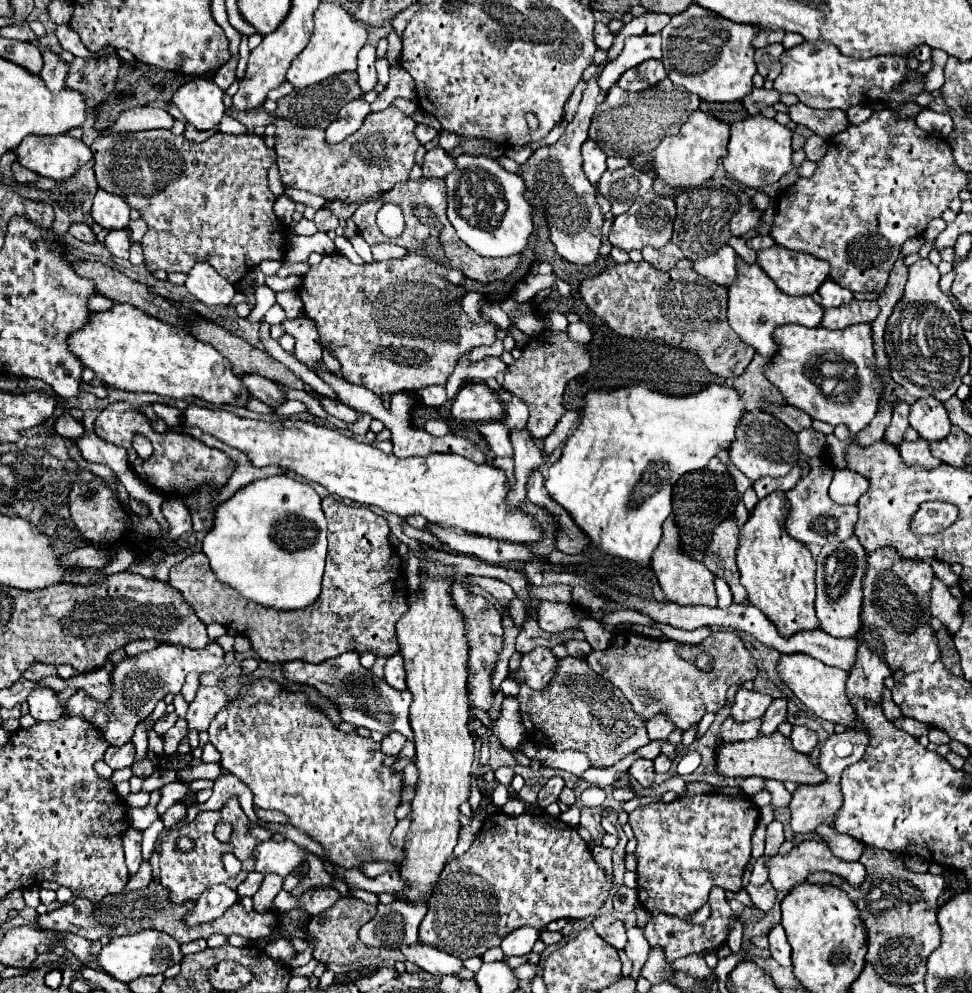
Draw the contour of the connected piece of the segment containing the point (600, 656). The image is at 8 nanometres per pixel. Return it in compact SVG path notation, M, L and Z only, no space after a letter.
M618 630L610 642L610 646L602 652L590 652L588 664L590 668L608 680L612 686L620 688L620 692L632 704L632 710L642 718L650 720L656 714L664 714L668 722L672 722L678 730L686 732L696 726L706 712L718 712L726 702L726 690L730 686L738 686L746 680L754 680L758 674L756 660L744 648L738 632L712 632L700 646L710 646L714 656L712 672L702 672L694 664L682 660L676 654L676 644L672 640L656 640L634 634L632 630Z

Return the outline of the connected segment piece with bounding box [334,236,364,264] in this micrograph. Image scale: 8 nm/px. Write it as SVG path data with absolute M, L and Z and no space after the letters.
M340 236L340 238L336 238L334 240L334 244L336 244L336 250L338 250L338 254L342 254L342 256L346 256L352 264L364 264L364 260L354 252L354 248L352 248L352 244L344 238L344 236Z

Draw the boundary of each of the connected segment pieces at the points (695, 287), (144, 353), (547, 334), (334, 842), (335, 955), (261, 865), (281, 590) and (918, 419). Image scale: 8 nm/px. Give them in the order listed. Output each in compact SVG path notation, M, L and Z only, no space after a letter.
M646 260L616 264L580 284L588 308L598 314L616 334L634 340L658 340L676 348L696 352L704 366L716 376L730 380L740 376L756 350L744 344L726 320L726 288L696 274L690 260L682 260L670 272L652 268Z
M114 304L108 312L92 314L86 326L74 332L68 338L68 348L82 360L82 364L96 372L96 376L118 390L128 392L154 392L168 398L186 398L196 396L208 404L232 404L232 406L246 406L250 392L242 384L242 380L232 372L232 364L212 346L196 340L188 330L176 328L166 324L154 316L144 314L142 310L130 304Z
M546 328L544 332L530 338L530 342L522 348L520 360L510 366L510 370L504 376L502 388L510 394L524 400L528 406L528 422L526 428L534 438L546 438L560 416L564 414L562 406L562 394L566 384L586 372L590 368L590 356L586 350L586 344L578 344L568 338L568 330L554 330Z
M254 678L254 680L250 680L248 686L242 686L240 694L232 700L232 704L228 704L228 708L224 708L224 712L218 712L214 716L214 720L212 720L210 728L208 728L208 736L210 736L210 742L214 744L214 748L222 754L220 764L226 770L230 770L234 776L238 776L252 790L252 794L254 794L254 808L284 812L292 820L292 826L296 826L298 830L310 834L316 842L322 844L322 848L330 854L330 860L336 866L340 866L340 868L356 868L356 866L360 866L362 862L368 862L368 860L386 860L386 862L402 860L404 852L390 844L390 834L392 834L392 828L396 826L394 810L398 808L400 796L402 796L402 776L392 772L390 768L382 766L384 752L380 750L378 742L374 742L372 738L362 738L356 732L340 732L334 724L330 724L330 718L322 710L318 710L316 706L310 704L310 700L308 700L308 696L304 692L288 692L288 690L284 690L282 686L278 686L276 682L272 682L268 678Z
M340 898L336 906L324 910L322 914L316 914L308 922L308 930L314 938L314 958L328 964L352 964L358 962L362 956L368 954L368 946L360 942L358 930L362 924L370 922L376 916L376 906L366 904L358 898Z
M292 840L284 842L262 842L256 848L256 872L262 874L292 874L302 862L306 862L306 850L296 846Z
M270 476L270 478L254 480L254 482L246 484L244 488L240 488L226 502L222 502L220 508L216 508L216 524L204 536L202 552L208 556L212 572L218 576L218 580L222 580L224 584L228 584L234 590L238 590L244 598L254 600L254 602L258 602L262 606L276 608L276 610L298 610L298 608L306 608L306 606L310 606L320 596L320 584L322 584L324 560L326 560L326 518L324 518L324 512L320 508L320 496L314 492L314 488L310 484L304 484L304 482L294 480L290 476Z
M922 398L912 404L910 426L920 434L920 438L932 442L932 440L942 440L948 436L952 424L950 418L942 406L942 402L934 398Z

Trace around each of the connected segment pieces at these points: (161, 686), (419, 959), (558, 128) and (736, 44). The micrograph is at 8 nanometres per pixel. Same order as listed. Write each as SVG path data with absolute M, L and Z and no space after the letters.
M162 642L154 650L142 652L136 658L126 656L114 666L112 696L108 698L108 702L98 702L98 700L92 700L92 696L88 696L86 692L76 692L68 700L68 712L70 716L80 716L90 724L98 726L104 732L104 738L108 740L108 744L122 746L132 738L136 724L144 720L148 714L152 714L156 702L160 702L170 692L172 694L180 692L186 674L214 672L222 666L224 666L224 650L216 642L210 642L206 648L196 648L196 650L180 644Z
M400 944L400 952L406 956L408 962L416 964L420 970L430 974L456 974L462 968L462 960L446 954L444 950L432 946L432 944L412 944L404 946Z
M563 122L559 123L549 132L549 134L545 138L543 138L540 141L531 142L526 146L532 148L532 150L535 151L540 147L555 144L560 138L560 136L564 133L565 126L566 126L565 123Z
M692 4L686 12L674 14L660 34L662 64L668 78L700 96L700 100L736 102L752 90L752 76L756 74L754 48L750 44L756 36L754 26L730 22L698 4Z

